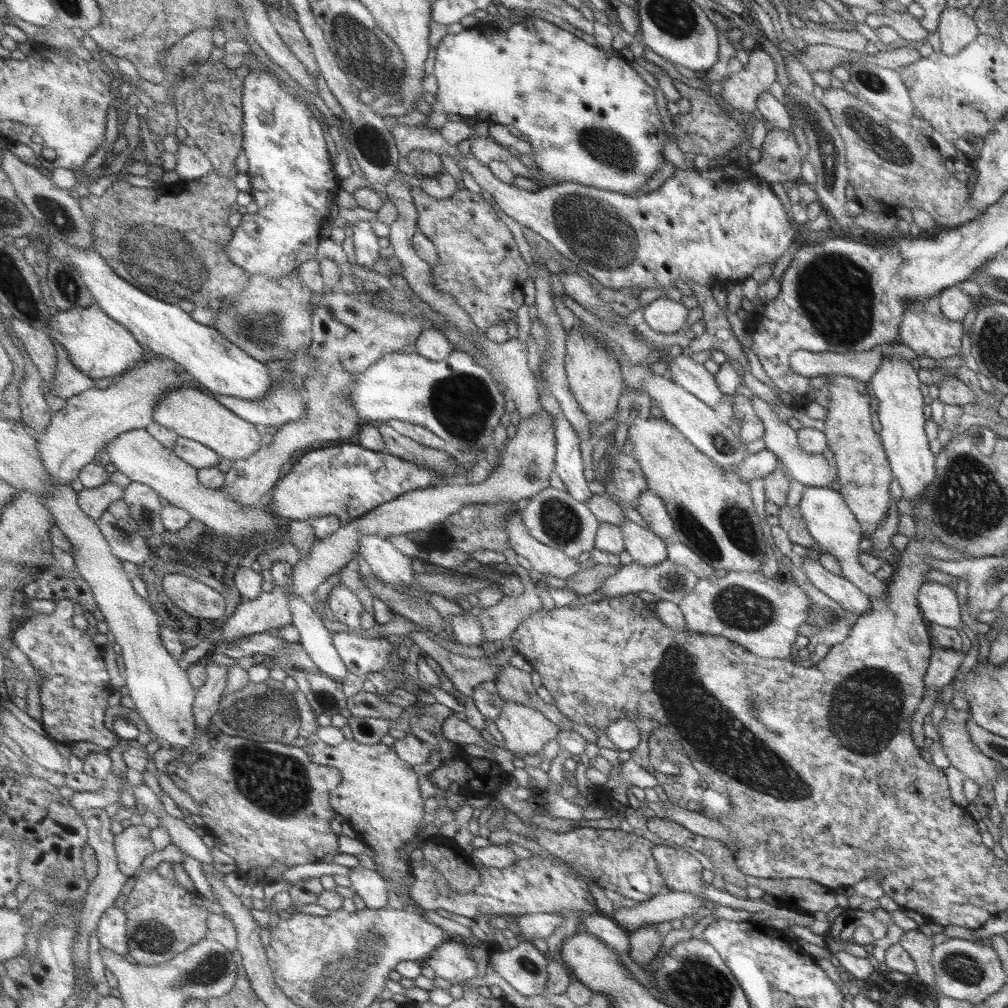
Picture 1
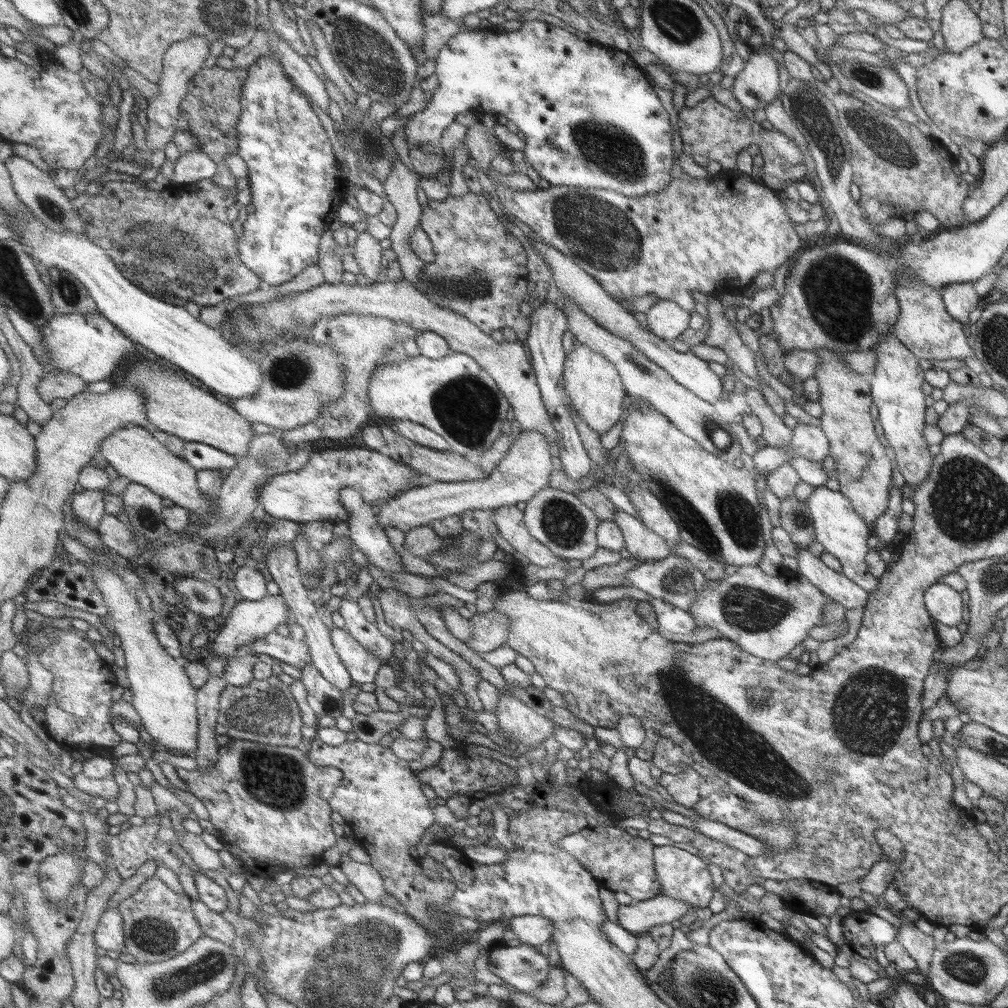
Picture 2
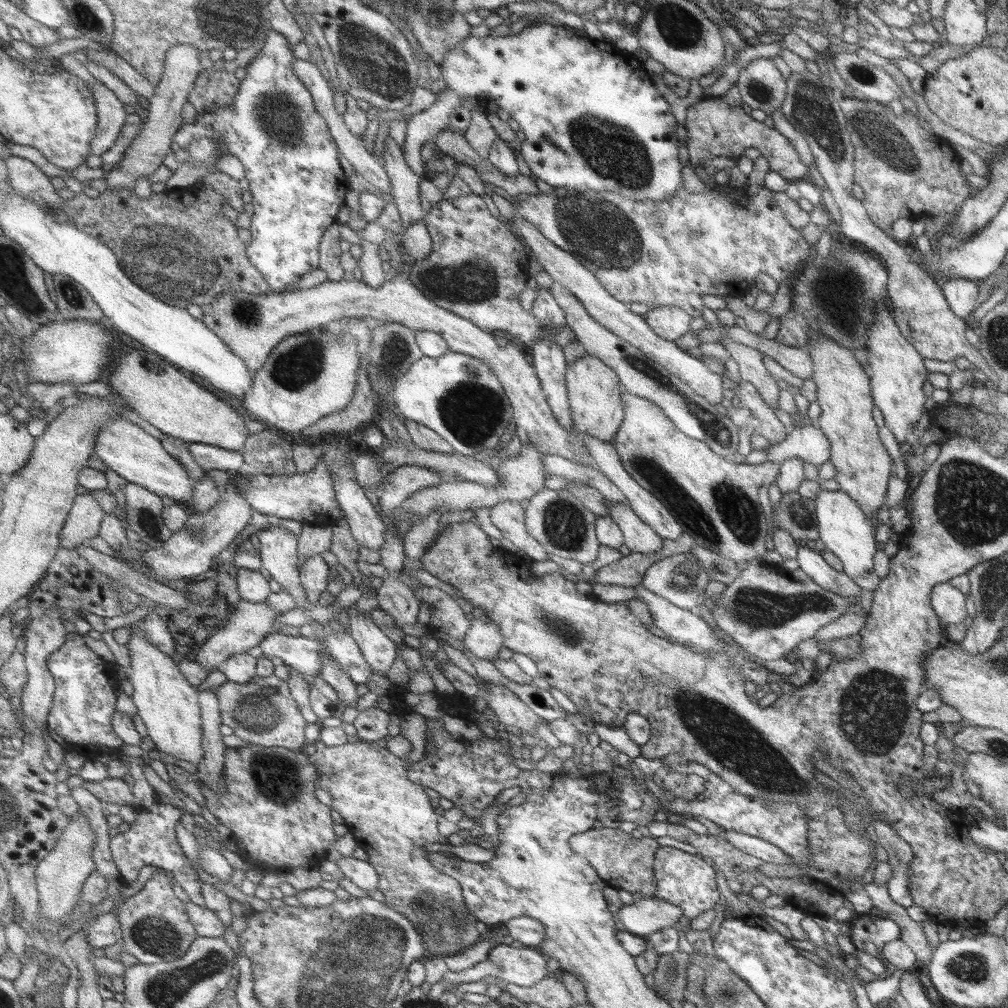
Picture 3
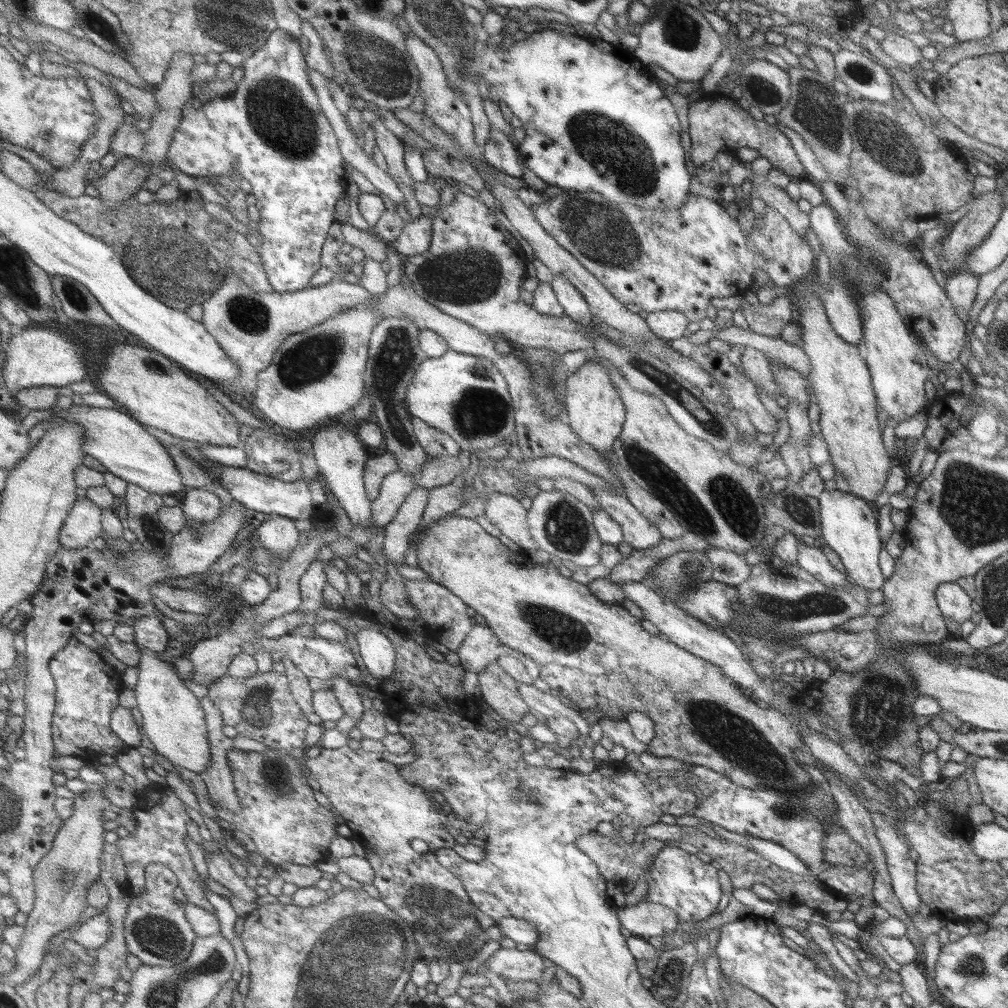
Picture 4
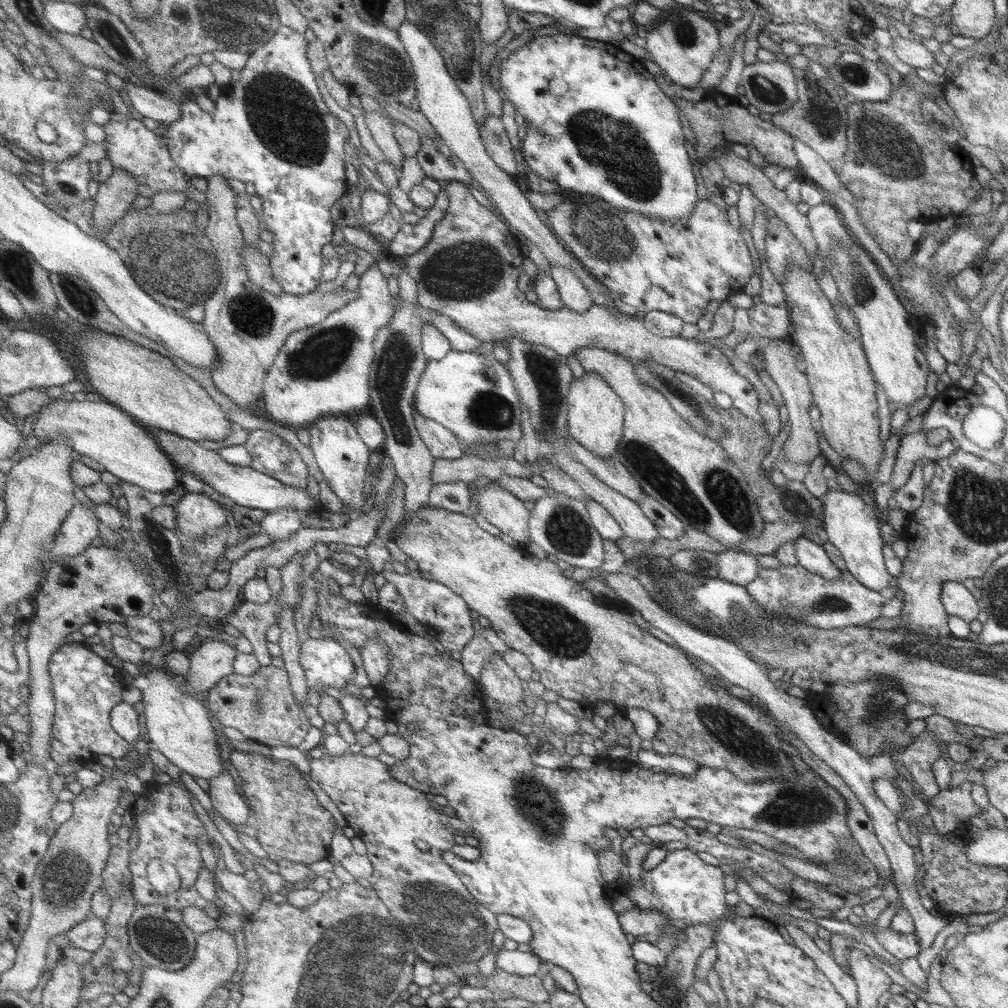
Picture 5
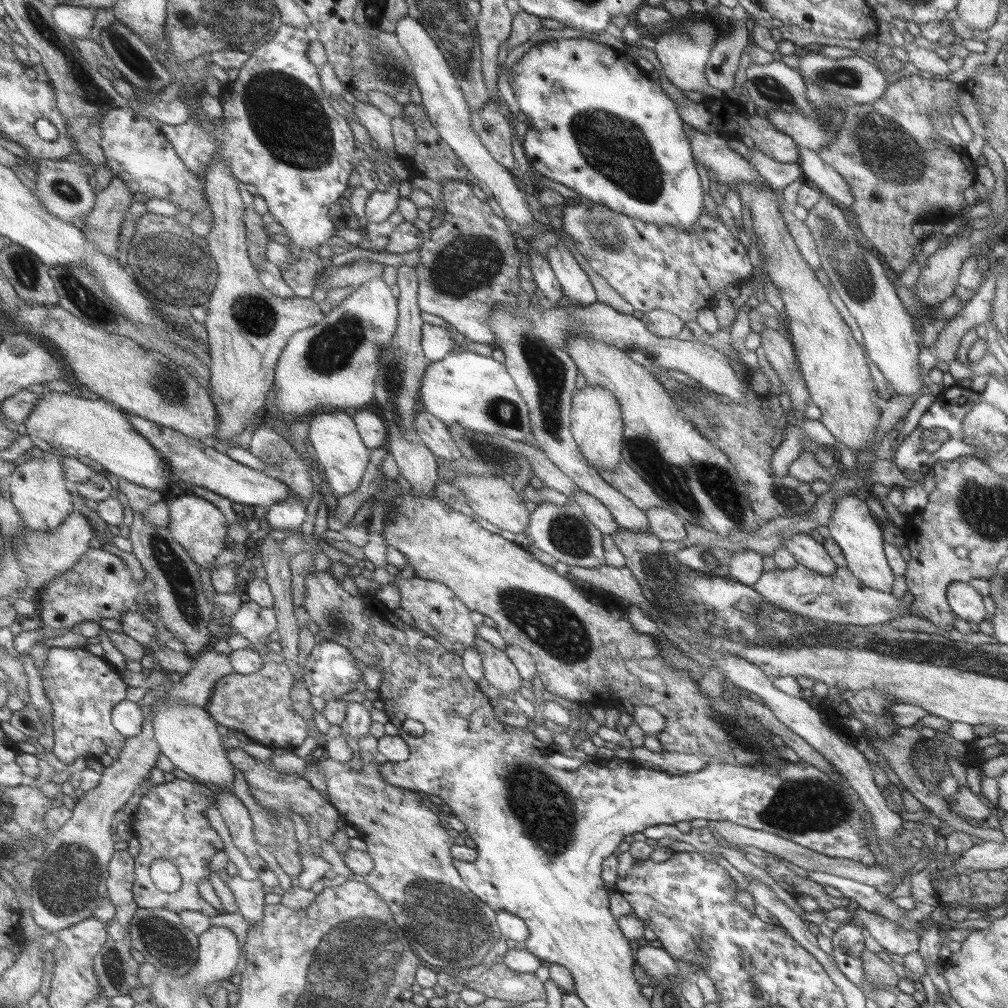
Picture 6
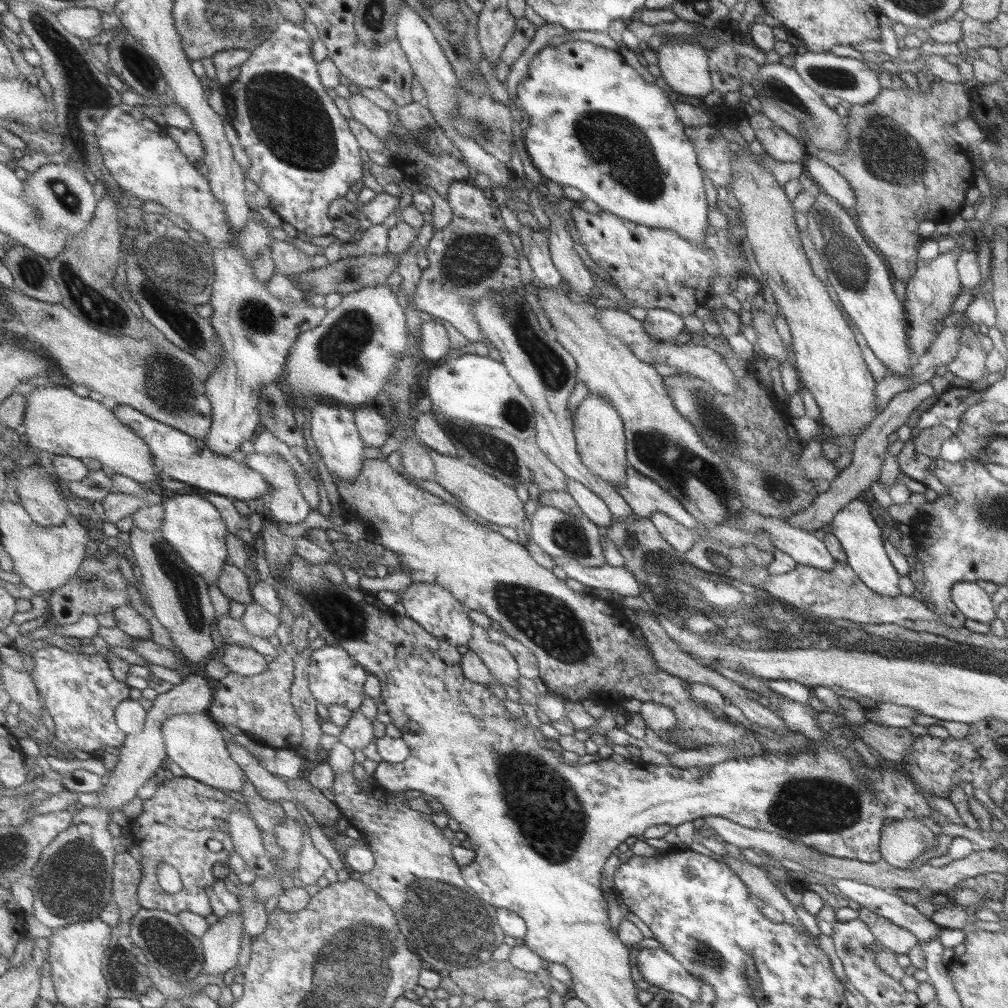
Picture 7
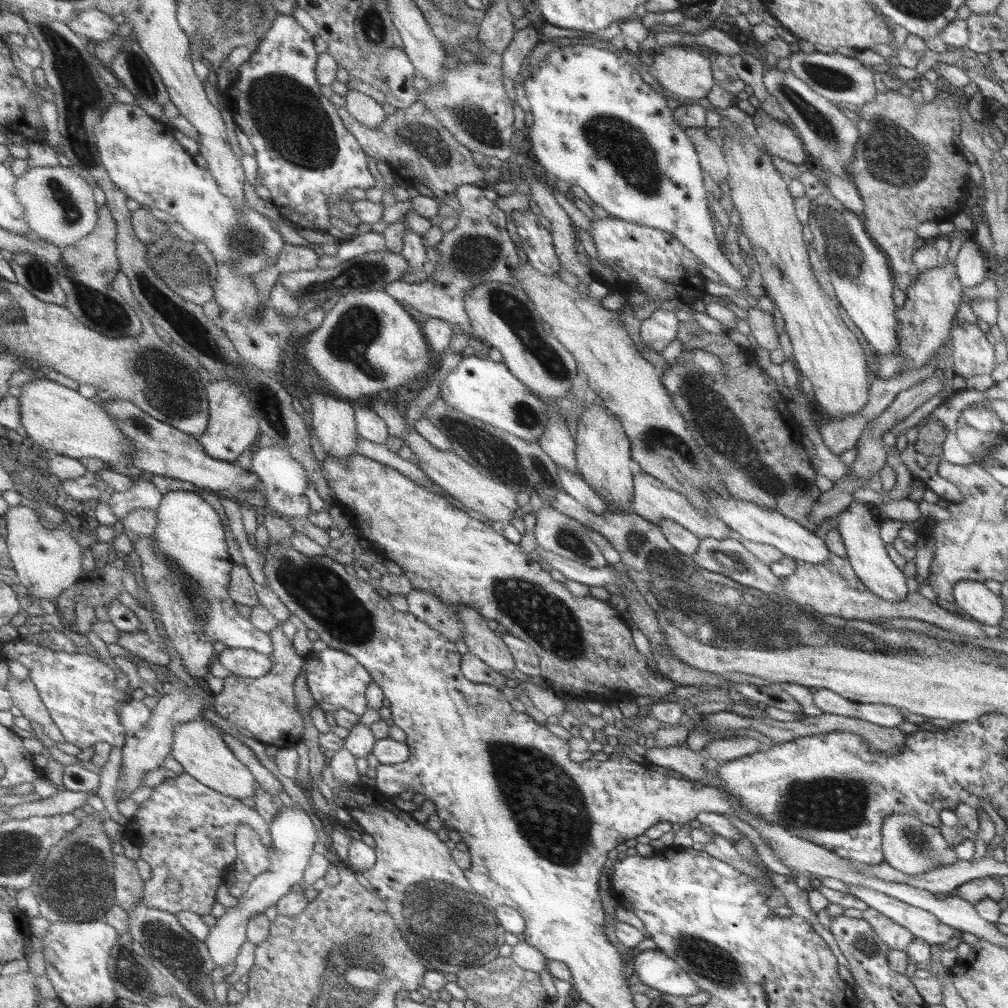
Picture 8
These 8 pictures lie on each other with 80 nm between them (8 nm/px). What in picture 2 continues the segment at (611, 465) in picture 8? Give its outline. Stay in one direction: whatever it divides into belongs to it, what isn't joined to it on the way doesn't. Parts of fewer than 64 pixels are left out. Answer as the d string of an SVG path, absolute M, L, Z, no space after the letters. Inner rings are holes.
M577 340L571 347L571 351L567 352L565 366L565 389L572 400L572 406L591 428L600 435L605 434L619 420L622 414L621 400L627 394L624 391L624 385L621 384L619 373L605 357L581 345Z

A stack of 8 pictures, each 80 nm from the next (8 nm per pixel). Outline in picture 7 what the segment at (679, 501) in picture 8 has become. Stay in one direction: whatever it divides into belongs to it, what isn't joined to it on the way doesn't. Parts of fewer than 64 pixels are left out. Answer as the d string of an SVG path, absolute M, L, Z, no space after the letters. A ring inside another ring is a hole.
M629 467L624 484L617 487L621 499L627 503L634 516L649 518L654 512L663 512L687 530L693 531L701 524L697 522L673 496L655 484L649 477Z

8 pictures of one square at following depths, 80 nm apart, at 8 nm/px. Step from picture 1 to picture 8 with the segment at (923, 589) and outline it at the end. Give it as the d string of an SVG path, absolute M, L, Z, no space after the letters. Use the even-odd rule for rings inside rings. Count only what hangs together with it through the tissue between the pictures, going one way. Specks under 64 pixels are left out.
M960 580L952 586L952 600L969 619L985 626L1000 624L1003 608L998 593L990 591L984 583Z

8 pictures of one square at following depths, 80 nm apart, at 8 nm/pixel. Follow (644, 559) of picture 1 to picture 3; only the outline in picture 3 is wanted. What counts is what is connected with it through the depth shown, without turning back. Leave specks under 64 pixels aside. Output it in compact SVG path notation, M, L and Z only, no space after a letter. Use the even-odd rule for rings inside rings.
M606 501L605 506L607 515L621 531L622 543L631 553L649 554L661 546L662 538L627 505Z

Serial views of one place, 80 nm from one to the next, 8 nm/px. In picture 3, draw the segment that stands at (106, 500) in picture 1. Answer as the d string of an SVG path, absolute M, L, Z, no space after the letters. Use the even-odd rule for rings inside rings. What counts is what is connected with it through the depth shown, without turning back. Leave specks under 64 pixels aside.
M91 492L78 495L72 512L61 530L60 545L63 548L75 549L90 538L95 538L100 533L105 515L105 510Z

